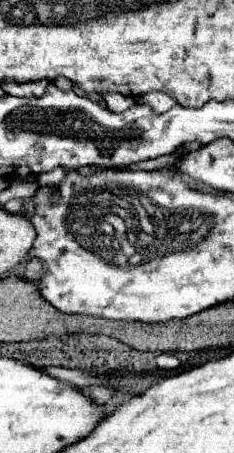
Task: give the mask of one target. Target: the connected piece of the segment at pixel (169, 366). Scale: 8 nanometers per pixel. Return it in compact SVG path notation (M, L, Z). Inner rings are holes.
M164 353L164 355L158 355L158 357L156 357L156 365L162 370L174 370L180 365L180 361L178 361L178 357L172 355L172 353Z

